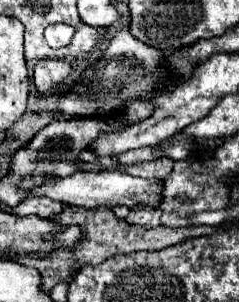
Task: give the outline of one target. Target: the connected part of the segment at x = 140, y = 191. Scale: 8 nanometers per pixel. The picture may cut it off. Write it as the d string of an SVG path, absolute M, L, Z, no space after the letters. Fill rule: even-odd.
M103 170L103 172L73 172L73 176L67 176L65 180L57 180L57 176L49 176L49 182L41 184L41 188L33 188L29 192L31 196L45 196L55 202L61 202L65 206L81 206L81 208L99 208L99 206L153 206L157 208L161 204L161 180L145 180L135 178L119 170Z

